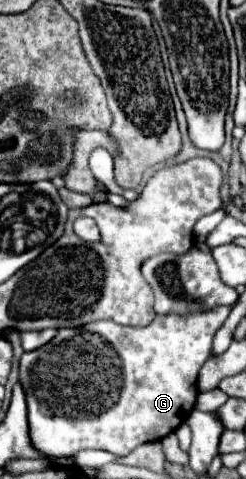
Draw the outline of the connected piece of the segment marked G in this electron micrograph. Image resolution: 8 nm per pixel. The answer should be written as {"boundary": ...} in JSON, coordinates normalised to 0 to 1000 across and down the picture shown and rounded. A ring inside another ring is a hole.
{"boundary":[[[890,639],[760,662],[638,658],[622,674],[581,687],[476,678],[459,670],[386,670],[313,687],[240,687],[191,720],[93,737],[77,758],[77,800],[110,829],[134,933],[191,954],[280,954],[321,937],[419,937],[508,954],[557,929],[663,916],[711,900],[793,850],[809,825],[809,770],[850,749],[874,695],[915,674],[935,647],[927,639]],[[378,699],[435,708],[451,724],[378,724]]]}

